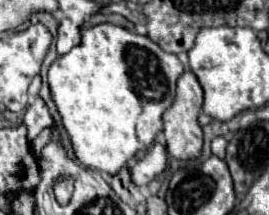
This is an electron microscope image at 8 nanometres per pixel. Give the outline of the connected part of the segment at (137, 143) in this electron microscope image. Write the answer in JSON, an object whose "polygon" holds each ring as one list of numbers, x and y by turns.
{"polygon":[[99,24,93,28,83,28,81,36,83,40,77,48,65,56,59,56,51,64,49,88,61,114,63,126,71,136,75,156,85,166,113,176,137,152,147,150,155,142,155,136,163,130,161,116,175,100,177,78,185,72,185,66,175,54,161,50,161,46,157,46,153,40,129,32,121,26]]}

